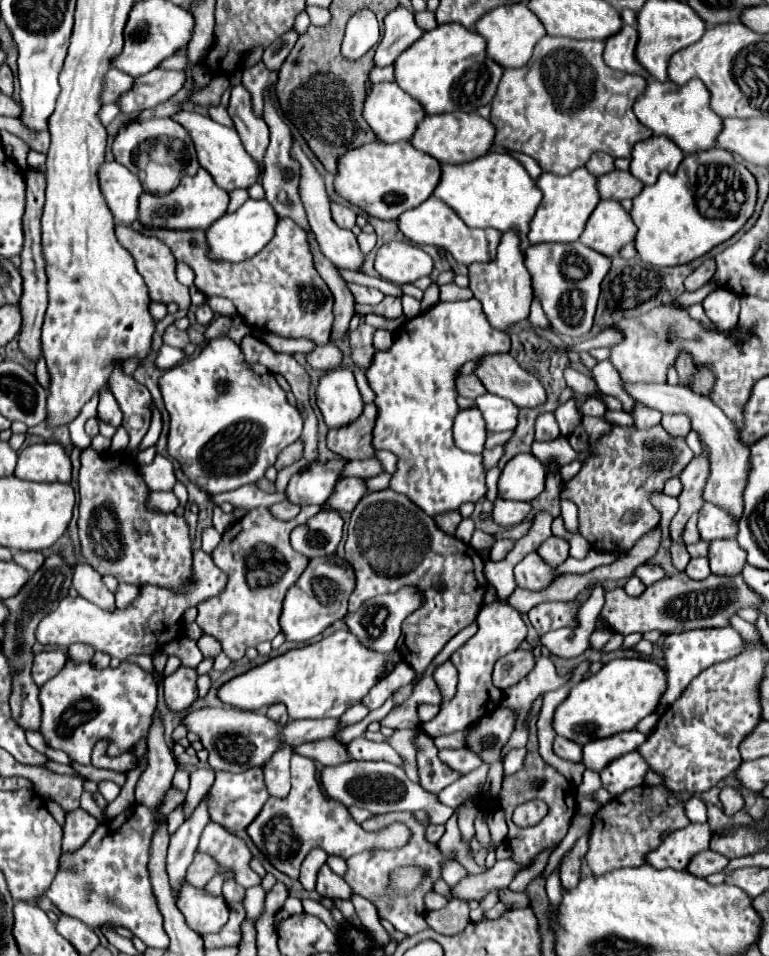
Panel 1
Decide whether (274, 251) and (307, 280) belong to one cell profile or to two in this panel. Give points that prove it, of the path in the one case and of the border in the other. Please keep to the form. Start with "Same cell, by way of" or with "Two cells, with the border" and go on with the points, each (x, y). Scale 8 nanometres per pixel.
Same cell, by way of (294, 266)

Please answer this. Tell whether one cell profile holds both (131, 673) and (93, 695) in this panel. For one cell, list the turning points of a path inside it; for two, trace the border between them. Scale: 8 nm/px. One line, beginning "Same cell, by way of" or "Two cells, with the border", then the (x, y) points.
Same cell, by way of (111, 685)

